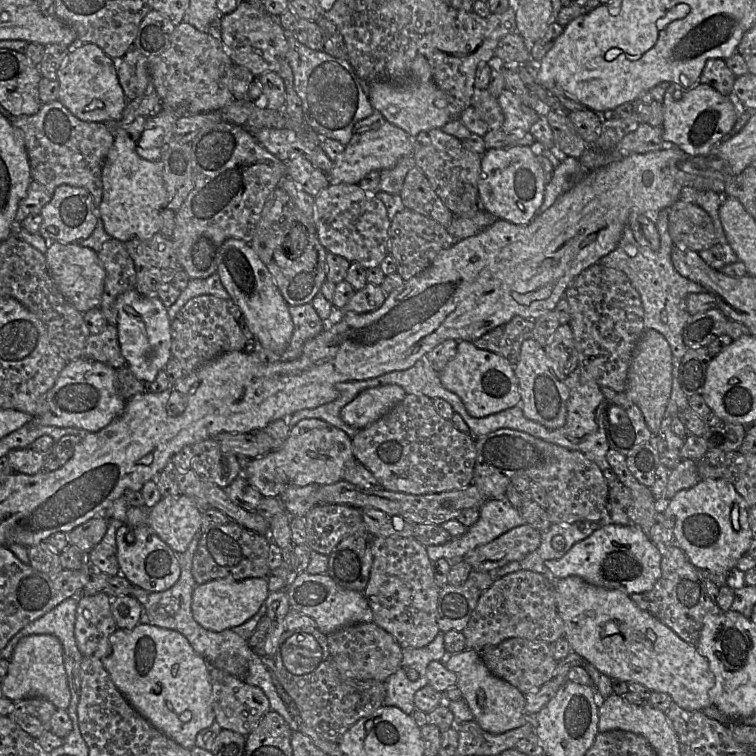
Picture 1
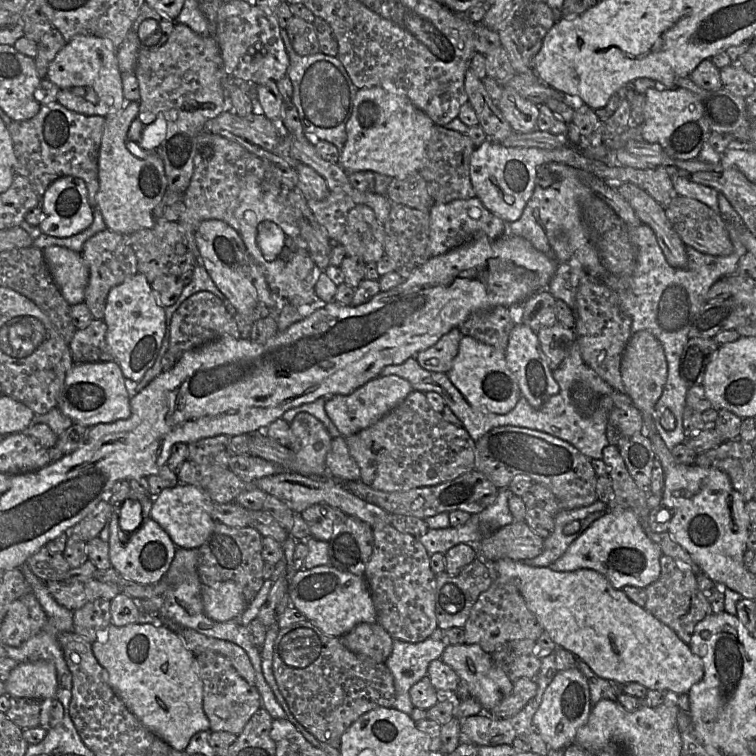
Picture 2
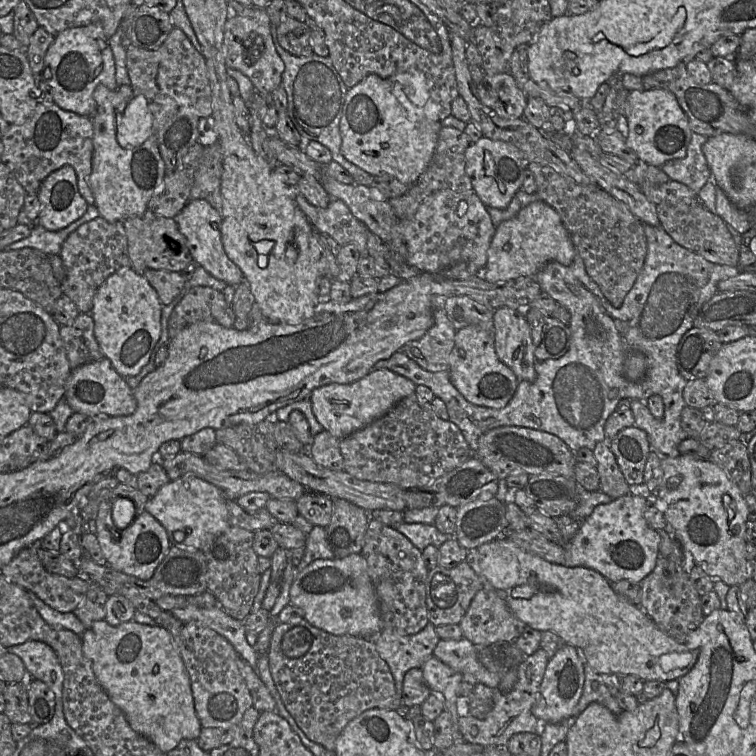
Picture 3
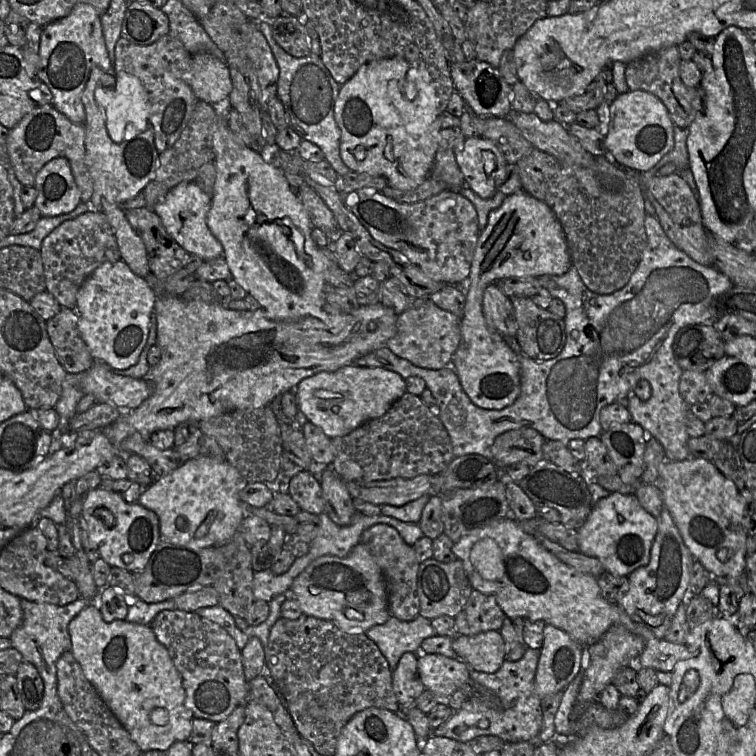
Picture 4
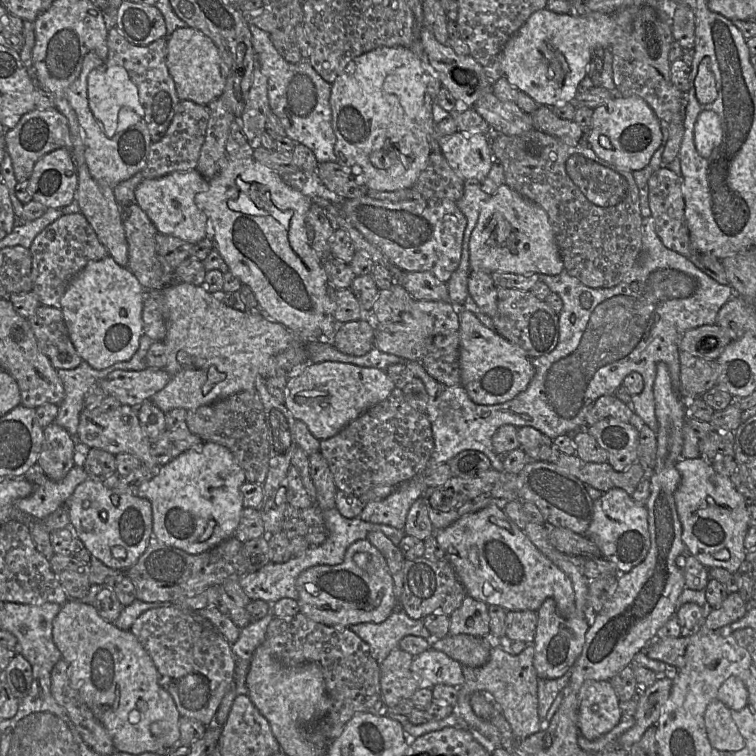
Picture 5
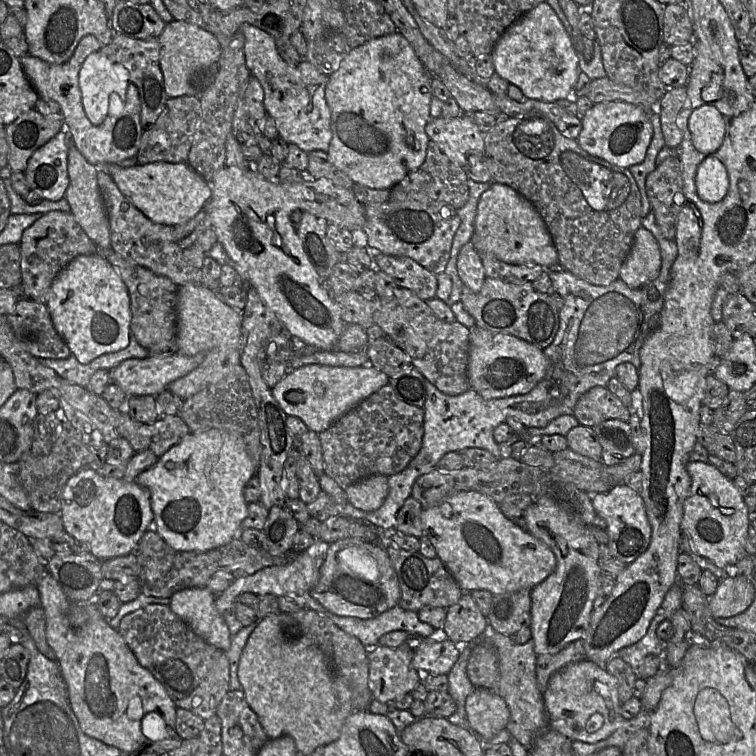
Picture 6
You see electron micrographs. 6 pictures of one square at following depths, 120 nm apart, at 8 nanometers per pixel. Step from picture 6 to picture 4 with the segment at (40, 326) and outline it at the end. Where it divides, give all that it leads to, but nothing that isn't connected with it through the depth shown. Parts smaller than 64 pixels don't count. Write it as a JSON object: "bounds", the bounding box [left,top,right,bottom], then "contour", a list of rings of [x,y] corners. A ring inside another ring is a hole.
{"bounds":[45,307,94,374],"contour":[[[61,307],[56,315],[45,322],[57,360],[64,370],[71,374],[87,371],[94,358],[80,336],[75,309]]]}

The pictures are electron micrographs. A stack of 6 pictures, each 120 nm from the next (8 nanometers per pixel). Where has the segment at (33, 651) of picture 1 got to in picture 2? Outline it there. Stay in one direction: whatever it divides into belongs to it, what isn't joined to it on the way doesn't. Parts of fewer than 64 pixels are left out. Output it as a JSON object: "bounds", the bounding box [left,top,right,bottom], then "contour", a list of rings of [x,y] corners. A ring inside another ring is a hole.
{"bounds":[4,660,58,700],"contour":[[[49,660],[18,663],[4,684],[4,695],[37,700],[56,698],[58,682],[55,665]]]}

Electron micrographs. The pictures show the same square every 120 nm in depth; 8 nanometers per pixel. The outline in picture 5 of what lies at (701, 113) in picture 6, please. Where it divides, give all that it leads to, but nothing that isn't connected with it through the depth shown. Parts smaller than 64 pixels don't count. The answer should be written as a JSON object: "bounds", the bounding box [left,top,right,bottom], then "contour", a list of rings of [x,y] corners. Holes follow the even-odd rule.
{"bounds":[694,110,722,157],"contour":[[[711,110],[702,111],[694,126],[694,143],[700,156],[709,157],[722,140],[722,124]]]}

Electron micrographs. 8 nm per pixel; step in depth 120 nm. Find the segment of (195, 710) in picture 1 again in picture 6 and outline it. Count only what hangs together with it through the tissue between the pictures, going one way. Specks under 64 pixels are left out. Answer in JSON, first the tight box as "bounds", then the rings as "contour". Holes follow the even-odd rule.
{"bounds":[36,572,177,754],"contour":[[[49,572],[38,581],[36,588],[46,617],[47,641],[56,654],[61,674],[67,684],[69,703],[81,730],[87,736],[114,746],[125,754],[138,750],[145,743],[141,723],[146,714],[158,713],[166,725],[174,729],[177,707],[162,684],[153,677],[150,671],[140,665],[118,630],[109,626],[108,620],[100,613],[97,604],[85,605],[89,619],[83,627],[75,629],[70,626],[67,618],[71,601]]]}

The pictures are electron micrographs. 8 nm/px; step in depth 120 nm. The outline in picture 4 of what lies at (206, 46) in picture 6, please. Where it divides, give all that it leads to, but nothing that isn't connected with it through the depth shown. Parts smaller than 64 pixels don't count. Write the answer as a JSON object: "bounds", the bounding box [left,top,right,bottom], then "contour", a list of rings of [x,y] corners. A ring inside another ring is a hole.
{"bounds":[189,53,232,104],"contour":[[[208,53],[192,55],[189,85],[198,100],[216,104],[228,98],[232,81],[225,61]]]}

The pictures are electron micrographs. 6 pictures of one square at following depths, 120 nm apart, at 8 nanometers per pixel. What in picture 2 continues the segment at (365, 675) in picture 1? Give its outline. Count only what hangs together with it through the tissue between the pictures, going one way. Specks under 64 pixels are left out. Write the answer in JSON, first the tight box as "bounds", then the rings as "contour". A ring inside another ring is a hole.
{"bounds":[339,623,393,663],"contour":[[[360,623],[339,637],[351,652],[365,655],[376,662],[385,663],[393,649],[393,638],[376,623]]]}

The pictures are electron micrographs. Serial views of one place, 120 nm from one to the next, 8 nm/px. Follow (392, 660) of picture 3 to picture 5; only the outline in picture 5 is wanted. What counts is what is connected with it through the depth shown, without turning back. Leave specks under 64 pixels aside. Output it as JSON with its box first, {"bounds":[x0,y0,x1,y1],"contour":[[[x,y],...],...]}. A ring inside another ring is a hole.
{"bounds":[348,609,431,664],"contour":[[[402,609],[393,611],[381,623],[359,623],[348,628],[369,645],[373,657],[379,664],[392,650],[399,648],[403,637],[415,635],[427,639],[431,636],[423,619],[411,618]]]}

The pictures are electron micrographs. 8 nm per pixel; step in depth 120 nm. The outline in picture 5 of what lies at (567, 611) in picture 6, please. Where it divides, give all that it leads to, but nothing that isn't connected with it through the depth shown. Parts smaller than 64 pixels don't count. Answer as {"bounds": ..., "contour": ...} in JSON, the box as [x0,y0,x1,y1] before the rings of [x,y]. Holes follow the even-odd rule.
{"bounds":[523,522,594,679],"contour":[[[528,522],[525,529],[523,530],[525,534],[528,536],[530,541],[546,556],[548,557],[554,564],[556,564],[560,569],[562,569],[571,579],[575,594],[575,611],[573,615],[570,616],[562,616],[559,614],[556,603],[554,599],[547,598],[540,608],[537,610],[537,627],[536,634],[534,639],[535,653],[534,653],[534,667],[536,669],[536,673],[538,678],[543,679],[556,679],[563,676],[566,672],[571,670],[578,656],[580,655],[584,643],[585,636],[590,627],[590,621],[594,615],[591,615],[591,611],[589,610],[589,583],[590,581],[583,575],[580,567],[577,565],[577,558],[585,558],[585,557],[575,557],[565,554],[558,549],[556,549],[549,540],[548,537],[548,527],[545,525],[537,524],[534,522]]]}

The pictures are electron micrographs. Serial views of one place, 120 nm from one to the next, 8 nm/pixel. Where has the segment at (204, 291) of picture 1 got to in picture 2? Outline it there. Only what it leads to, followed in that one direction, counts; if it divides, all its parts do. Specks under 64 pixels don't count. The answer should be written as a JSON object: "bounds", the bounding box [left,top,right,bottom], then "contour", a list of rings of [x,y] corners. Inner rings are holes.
{"bounds":[158,264,225,356],"contour":[[[197,264],[194,268],[193,278],[191,282],[184,287],[177,301],[173,305],[165,308],[165,336],[158,356],[163,356],[168,351],[170,323],[174,312],[188,297],[200,291],[211,292],[222,301],[225,299],[224,294],[213,282],[205,267],[203,267],[201,264]]]}

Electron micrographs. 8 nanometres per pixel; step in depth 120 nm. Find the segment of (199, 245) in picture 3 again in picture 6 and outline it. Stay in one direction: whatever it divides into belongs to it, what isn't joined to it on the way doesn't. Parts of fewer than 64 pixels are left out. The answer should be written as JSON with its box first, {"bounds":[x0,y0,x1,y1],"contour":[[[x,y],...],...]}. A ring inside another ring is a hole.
{"bounds":[99,162,212,226],"contour":[[[154,162],[131,167],[108,164],[99,169],[105,169],[123,195],[147,218],[158,224],[177,226],[187,222],[204,208],[212,195],[210,184],[187,162]]]}

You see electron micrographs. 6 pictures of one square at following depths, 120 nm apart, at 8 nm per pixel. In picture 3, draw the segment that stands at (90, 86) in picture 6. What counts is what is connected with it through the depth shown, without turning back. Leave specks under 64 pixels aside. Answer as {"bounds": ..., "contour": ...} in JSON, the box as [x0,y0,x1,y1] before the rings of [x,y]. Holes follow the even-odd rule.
{"bounds":[116,95,153,149],"contour":[[[134,95],[116,121],[116,138],[125,149],[142,145],[152,133],[153,115],[144,95]]]}

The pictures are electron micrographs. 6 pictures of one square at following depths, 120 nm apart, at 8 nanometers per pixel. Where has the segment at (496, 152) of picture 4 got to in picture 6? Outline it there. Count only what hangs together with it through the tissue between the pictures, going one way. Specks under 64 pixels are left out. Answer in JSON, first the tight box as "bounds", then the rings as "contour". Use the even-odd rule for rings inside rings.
{"bounds":[425,115,485,167],"contour":[[[468,115],[432,118],[425,126],[425,132],[460,167],[466,165],[470,155],[485,155],[484,134]]]}

